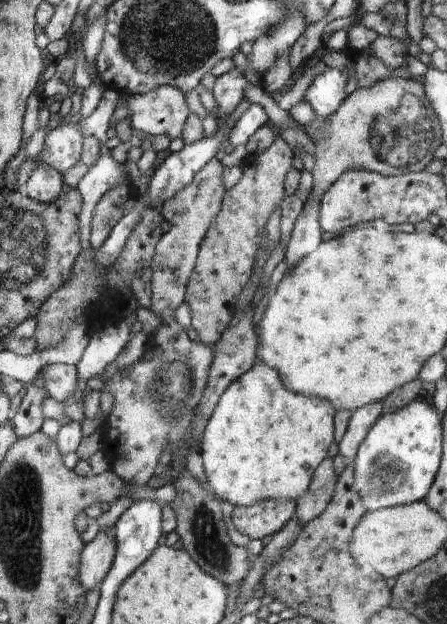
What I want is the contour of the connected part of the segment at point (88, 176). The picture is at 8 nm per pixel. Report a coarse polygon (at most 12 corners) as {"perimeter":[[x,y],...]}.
{"perimeter":[[101,147],[94,166],[75,186],[83,197],[82,255],[96,203],[130,174]]}

